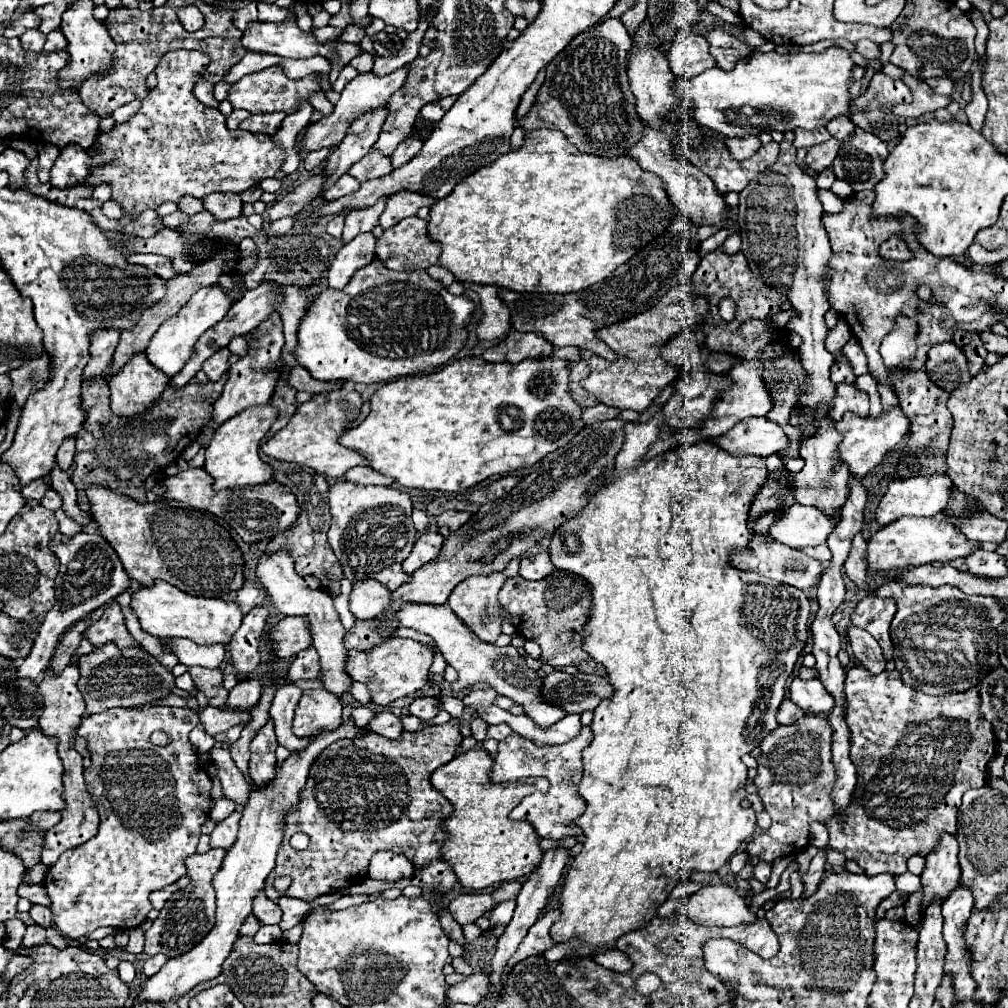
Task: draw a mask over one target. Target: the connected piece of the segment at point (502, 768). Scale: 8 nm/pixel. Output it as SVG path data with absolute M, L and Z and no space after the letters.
M582 727L578 737L564 745L536 745L518 733L510 733L504 741L500 741L494 767L490 771L492 783L518 781L524 777L546 777L552 783L548 793L528 795L522 799L522 803L512 809L510 817L530 821L542 839L560 840L570 835L582 835L582 829L574 821L586 811L586 803L578 795L578 783L582 781L582 749L590 741L590 727Z

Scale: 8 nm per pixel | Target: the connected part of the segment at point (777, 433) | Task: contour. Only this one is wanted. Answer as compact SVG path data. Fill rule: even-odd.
M750 417L750 419L744 419L742 423L736 423L726 435L716 437L716 443L724 451L728 451L732 455L754 453L754 455L762 455L762 457L782 453L782 451L786 451L790 447L790 439L786 437L784 429L778 423L772 423L768 417Z

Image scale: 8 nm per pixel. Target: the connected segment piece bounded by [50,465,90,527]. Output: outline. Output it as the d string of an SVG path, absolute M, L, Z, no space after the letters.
M54 465L54 469L50 471L50 479L52 479L52 489L60 491L62 495L62 509L78 523L78 525L88 525L90 523L90 515L86 515L78 505L76 505L76 487L70 481L68 471L60 469L58 465Z

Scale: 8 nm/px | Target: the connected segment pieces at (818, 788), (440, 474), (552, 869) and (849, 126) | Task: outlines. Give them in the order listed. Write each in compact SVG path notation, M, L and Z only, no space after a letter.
M804 715L792 725L780 725L760 743L758 777L754 779L764 807L772 819L770 829L752 837L746 845L748 855L772 863L778 857L800 853L810 841L810 823L828 823L834 817L830 791L834 787L832 767L832 727L822 717Z
M472 357L472 359L460 359L454 363L444 365L440 371L430 373L430 375L414 375L414 377L402 377L402 379L394 379L384 383L372 397L370 397L370 413L368 417L354 429L348 429L346 435L340 437L340 443L344 447L350 447L354 451L358 451L362 457L366 457L370 461L370 467L386 477L392 477L398 485L408 487L408 489L440 489L440 491L448 491L448 493L460 493L466 491L468 487L474 487L476 483L492 477L492 475L502 475L502 473L510 473L528 465L538 463L542 457L546 457L550 451L556 451L558 447L564 447L566 443L570 443L570 439L584 427L580 413L582 409L576 405L576 421L574 421L574 399L568 393L568 369L566 369L568 361L562 359L524 359L518 365L510 365L510 363L488 363L480 357Z
M554 847L554 849L550 849L550 851L544 853L544 859L542 859L540 867L524 881L522 891L520 891L520 895L518 895L518 899L516 899L516 909L514 909L512 921L508 923L506 931L502 933L502 937L498 939L498 945L496 945L496 953L494 953L494 959L492 959L492 973L490 973L490 983L492 983L492 985L502 983L502 973L504 973L504 969L506 969L506 965L508 965L508 959L514 955L516 947L518 947L520 941L526 937L528 929L530 929L530 927L536 923L536 919L540 917L540 913L542 913L544 905L546 905L546 899L548 899L548 895L554 891L554 887L558 885L560 875L562 875L562 869L564 869L564 865L568 863L568 859L570 859L568 849L564 849L564 847Z
M836 117L834 121L830 121L828 125L826 125L826 129L828 129L828 133L832 135L832 137L836 137L838 141L842 141L844 137L848 137L854 129L856 129L856 125L850 121L850 117Z

